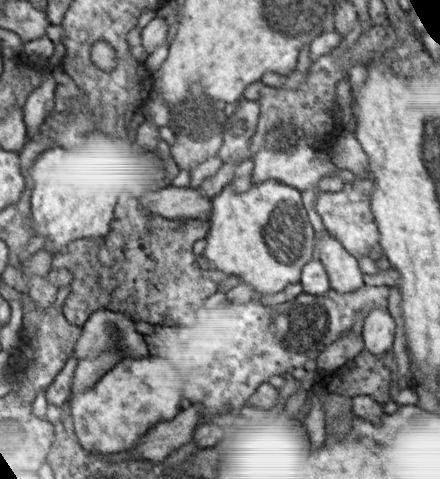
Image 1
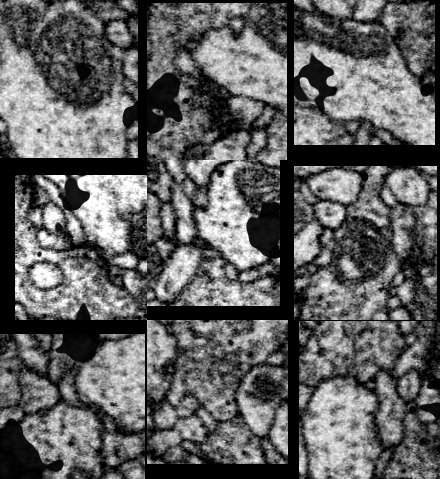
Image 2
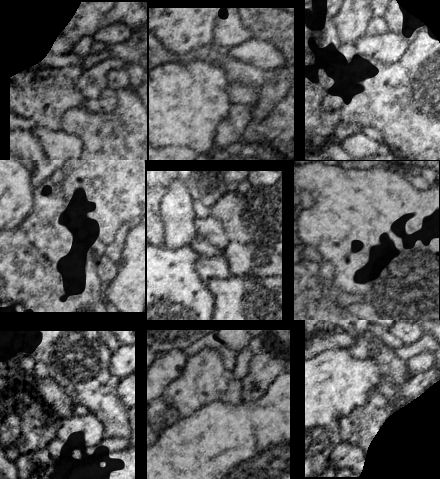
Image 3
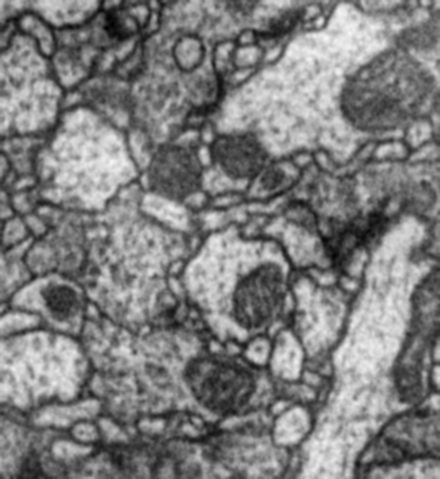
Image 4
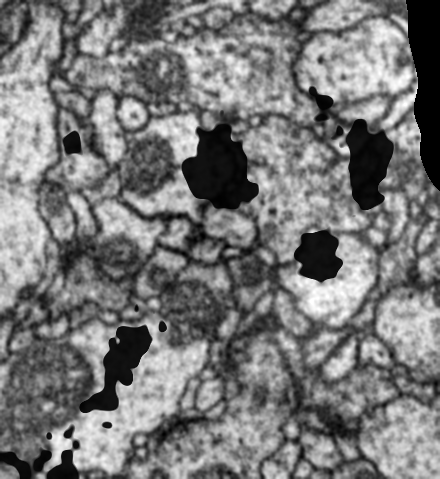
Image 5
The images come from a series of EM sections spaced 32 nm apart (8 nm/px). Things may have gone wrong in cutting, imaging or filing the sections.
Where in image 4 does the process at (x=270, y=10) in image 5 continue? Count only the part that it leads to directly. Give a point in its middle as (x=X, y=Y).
(x=86, y=432)

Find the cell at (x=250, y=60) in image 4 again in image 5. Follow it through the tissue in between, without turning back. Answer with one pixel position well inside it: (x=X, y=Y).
(x=210, y=393)

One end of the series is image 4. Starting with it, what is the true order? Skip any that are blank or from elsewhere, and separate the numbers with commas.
4, 2, 1, 3, 5

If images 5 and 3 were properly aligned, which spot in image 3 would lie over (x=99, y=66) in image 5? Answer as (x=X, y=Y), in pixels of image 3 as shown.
(x=103, y=414)

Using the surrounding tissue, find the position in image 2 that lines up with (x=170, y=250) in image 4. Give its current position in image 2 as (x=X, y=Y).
(x=214, y=277)

